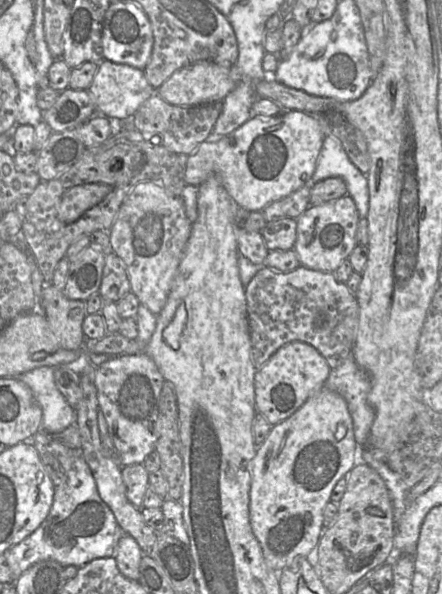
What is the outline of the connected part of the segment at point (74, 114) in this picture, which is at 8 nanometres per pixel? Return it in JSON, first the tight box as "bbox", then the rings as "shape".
{"bbox":[42,88,97,132],"shape":[[[67,88],[60,92],[54,105],[42,110],[42,120],[53,132],[75,129],[97,114],[96,106],[88,90]]]}

